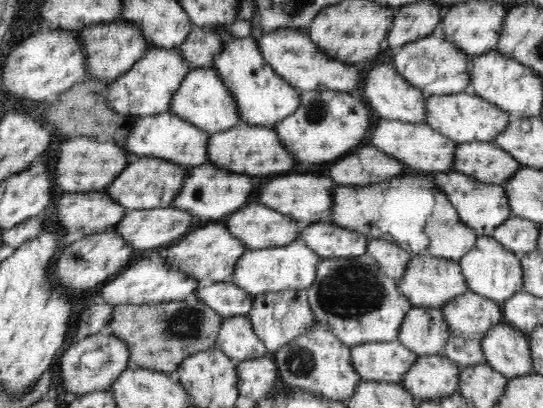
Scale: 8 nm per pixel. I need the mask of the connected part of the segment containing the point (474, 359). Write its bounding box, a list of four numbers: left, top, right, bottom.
[443,335,487,370]

